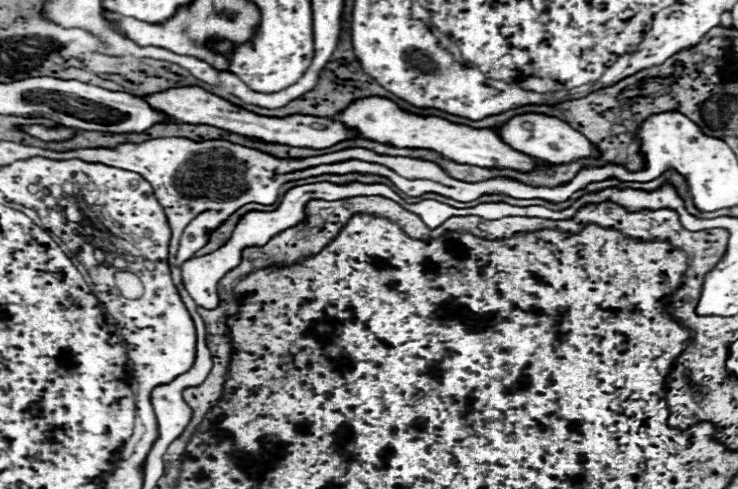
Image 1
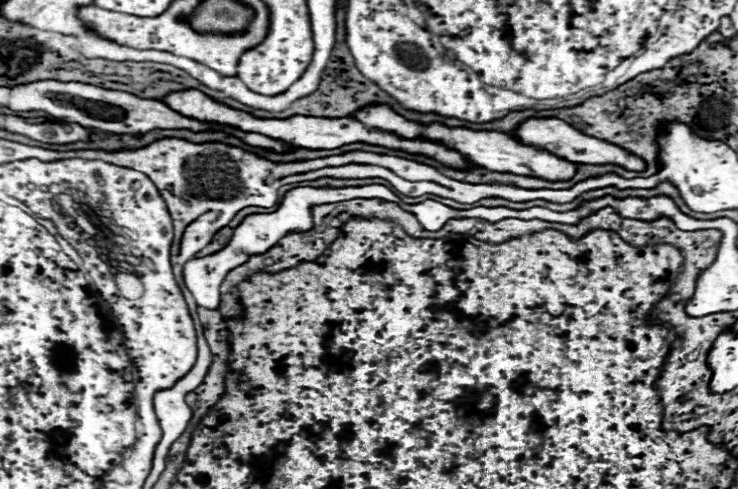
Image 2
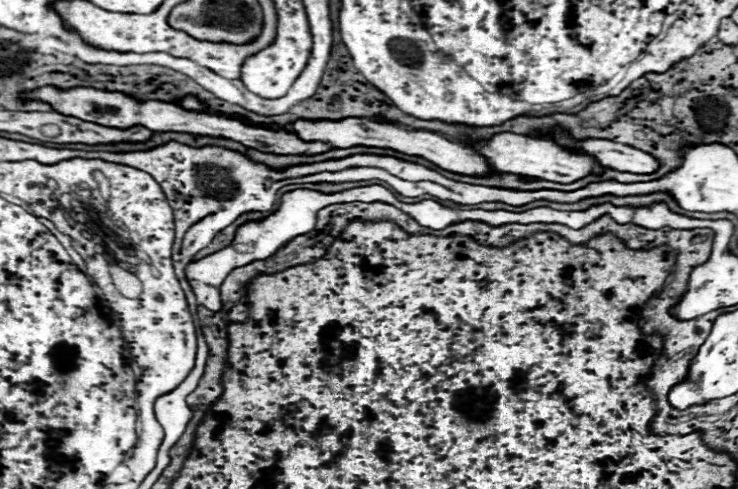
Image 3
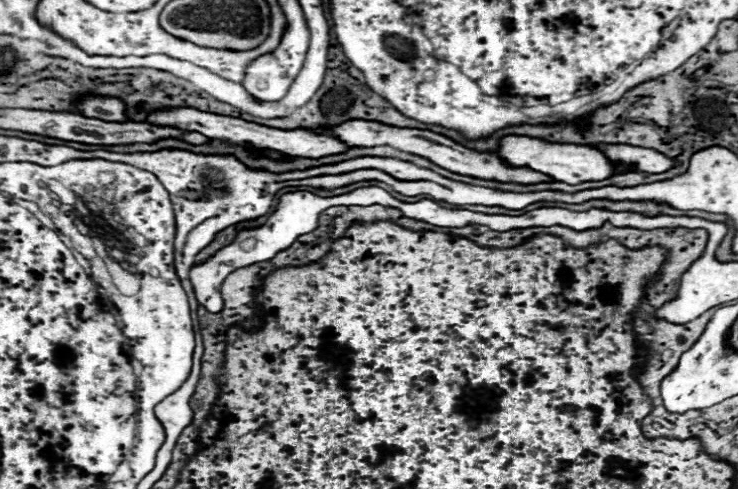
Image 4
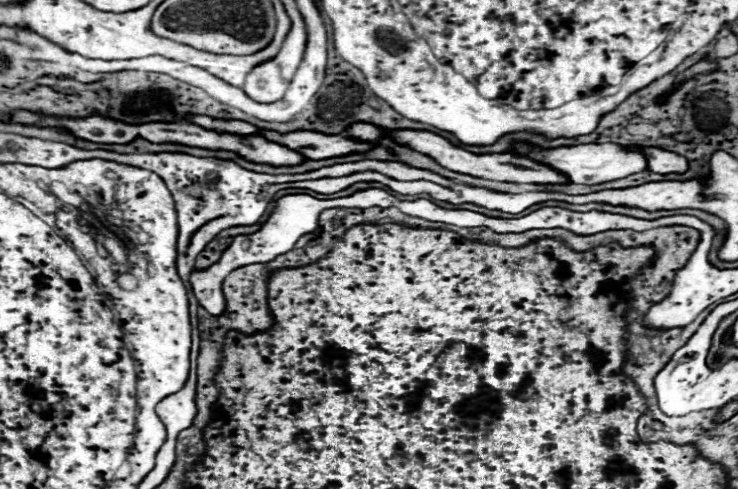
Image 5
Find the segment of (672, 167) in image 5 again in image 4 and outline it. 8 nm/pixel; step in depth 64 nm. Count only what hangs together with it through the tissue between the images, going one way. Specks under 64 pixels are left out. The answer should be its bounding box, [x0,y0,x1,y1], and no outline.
[596,144,676,174]

